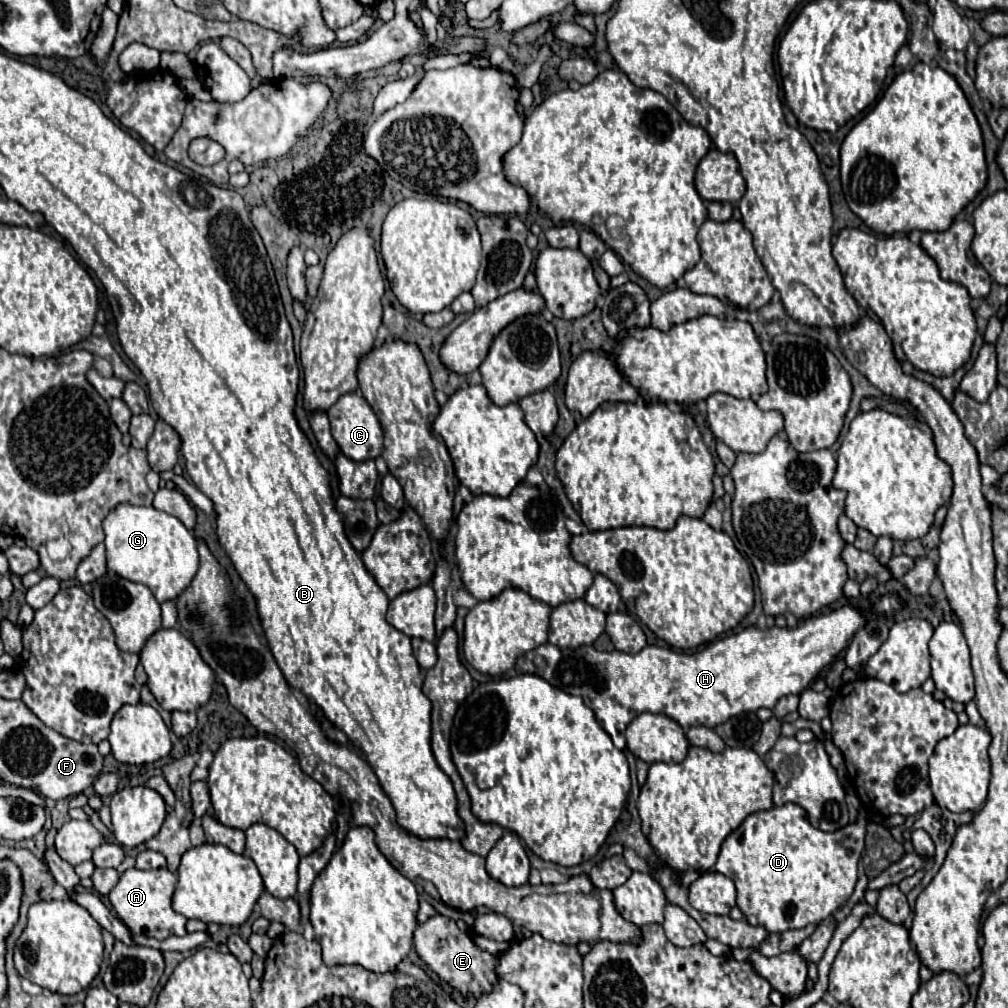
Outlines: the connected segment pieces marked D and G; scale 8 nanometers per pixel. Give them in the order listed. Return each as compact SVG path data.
M796 803L758 811L746 817L744 823L724 839L714 871L734 881L736 905L750 925L762 925L764 929L768 929L768 933L802 929L808 923L820 923L822 919L830 917L850 899L858 879L858 861L864 851L866 821L866 813L860 811L856 823L848 823L834 833L824 833L808 823L806 811Z
M118 505L104 519L108 569L122 579L146 585L158 603L176 599L198 571L198 551L194 535L180 519L154 507Z

